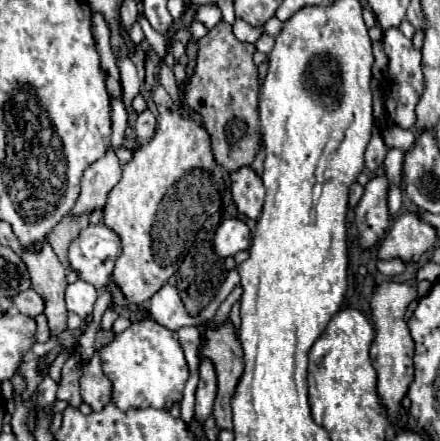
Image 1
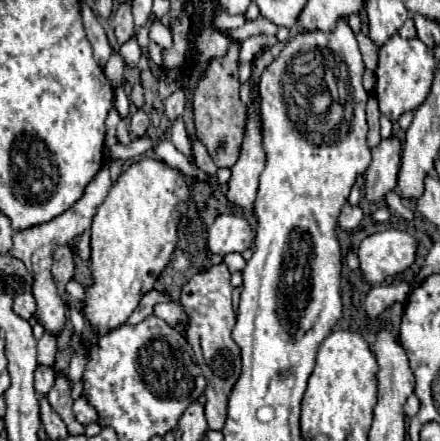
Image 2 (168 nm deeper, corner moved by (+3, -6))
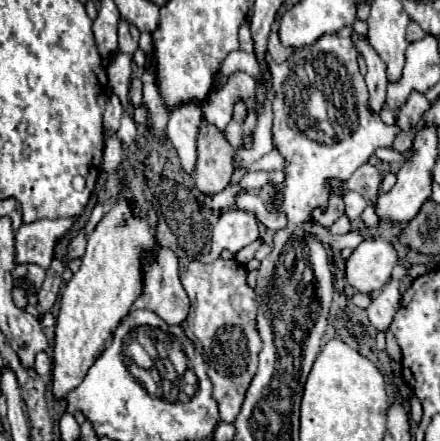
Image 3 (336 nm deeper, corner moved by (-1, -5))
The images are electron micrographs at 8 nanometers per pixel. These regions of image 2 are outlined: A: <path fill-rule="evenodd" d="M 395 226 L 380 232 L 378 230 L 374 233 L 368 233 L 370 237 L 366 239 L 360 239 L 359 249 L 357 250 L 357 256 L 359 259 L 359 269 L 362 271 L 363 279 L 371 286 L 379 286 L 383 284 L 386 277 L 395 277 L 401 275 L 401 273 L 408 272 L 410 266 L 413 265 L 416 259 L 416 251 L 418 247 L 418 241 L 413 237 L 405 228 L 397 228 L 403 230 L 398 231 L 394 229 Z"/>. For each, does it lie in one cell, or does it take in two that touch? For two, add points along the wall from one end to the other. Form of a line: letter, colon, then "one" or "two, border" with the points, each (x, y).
A: one

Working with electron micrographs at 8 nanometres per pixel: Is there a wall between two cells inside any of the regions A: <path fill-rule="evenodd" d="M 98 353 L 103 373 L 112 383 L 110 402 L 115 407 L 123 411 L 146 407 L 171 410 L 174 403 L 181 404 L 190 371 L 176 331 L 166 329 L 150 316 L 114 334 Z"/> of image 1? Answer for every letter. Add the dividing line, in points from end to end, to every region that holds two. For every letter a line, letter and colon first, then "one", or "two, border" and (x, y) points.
A: one

